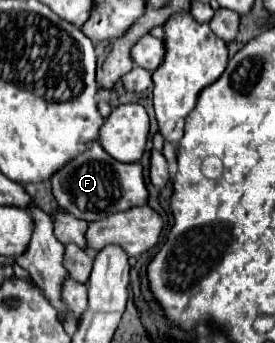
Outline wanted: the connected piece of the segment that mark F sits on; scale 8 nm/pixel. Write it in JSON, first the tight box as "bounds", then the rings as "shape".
{"bounds":[50,142,148,222],"shape":[[[92,142],[92,146],[84,154],[80,154],[80,158],[76,158],[76,162],[70,162],[64,170],[60,170],[60,174],[54,174],[50,182],[56,202],[68,214],[86,222],[102,220],[110,214],[128,210],[132,206],[144,206],[148,202],[142,164],[118,162],[98,142]]]}

